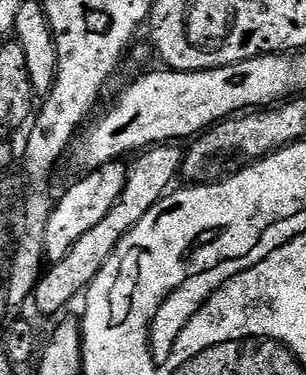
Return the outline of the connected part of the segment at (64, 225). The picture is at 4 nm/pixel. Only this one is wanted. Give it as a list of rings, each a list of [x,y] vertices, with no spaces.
[[[121,161],[107,162],[96,170],[85,173],[78,182],[74,183],[62,196],[55,201],[50,217],[47,219],[44,236],[44,254],[49,263],[62,260],[70,248],[78,240],[94,228],[110,212],[117,203],[122,188],[125,187],[127,167]]]

